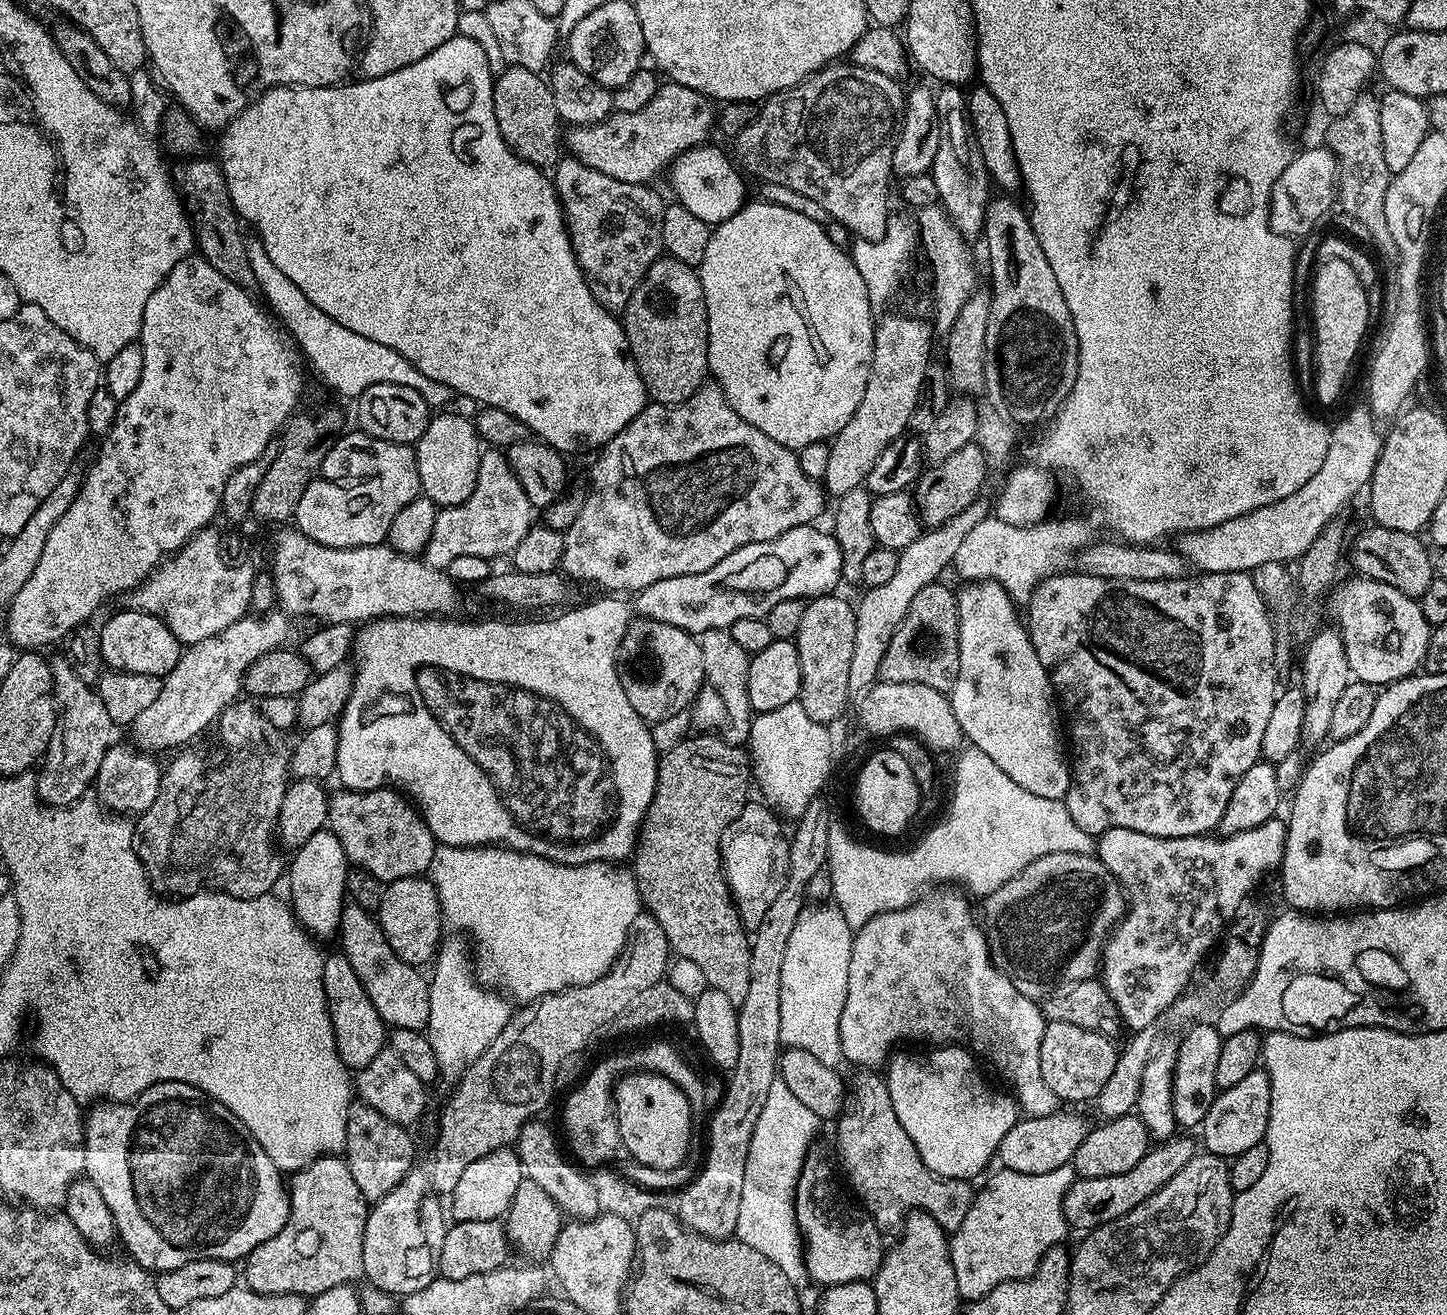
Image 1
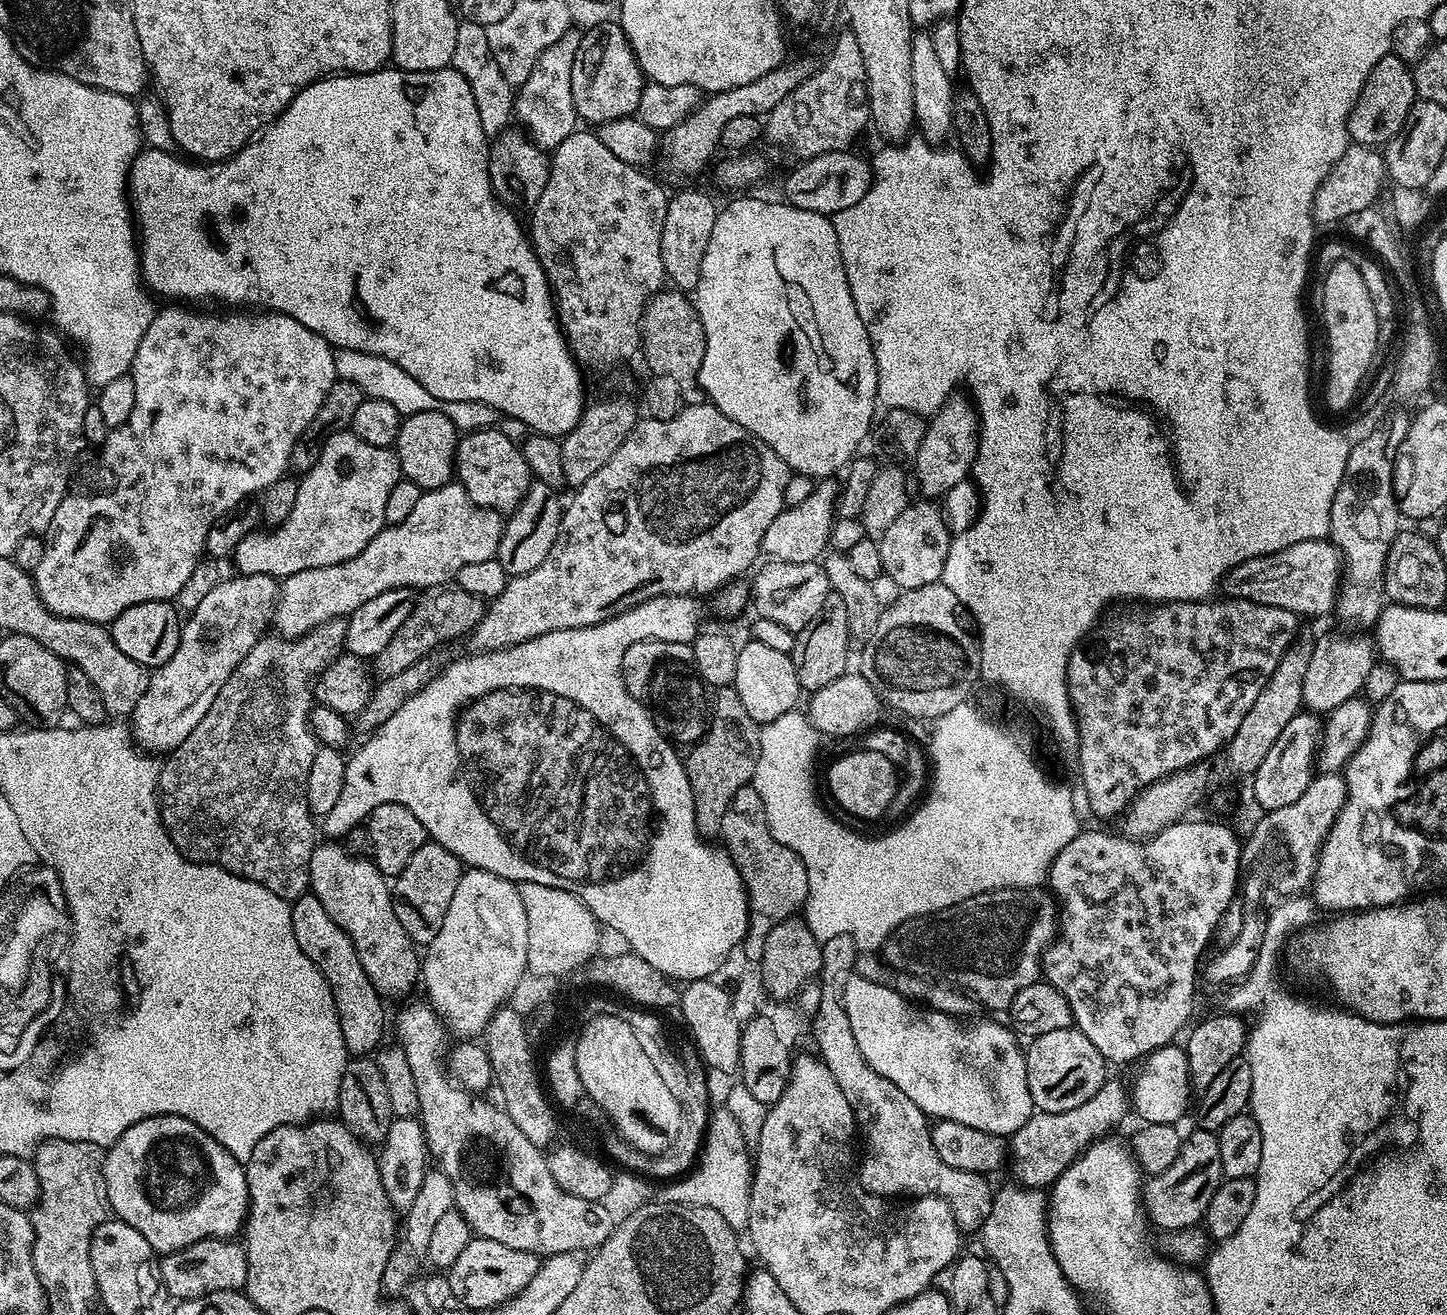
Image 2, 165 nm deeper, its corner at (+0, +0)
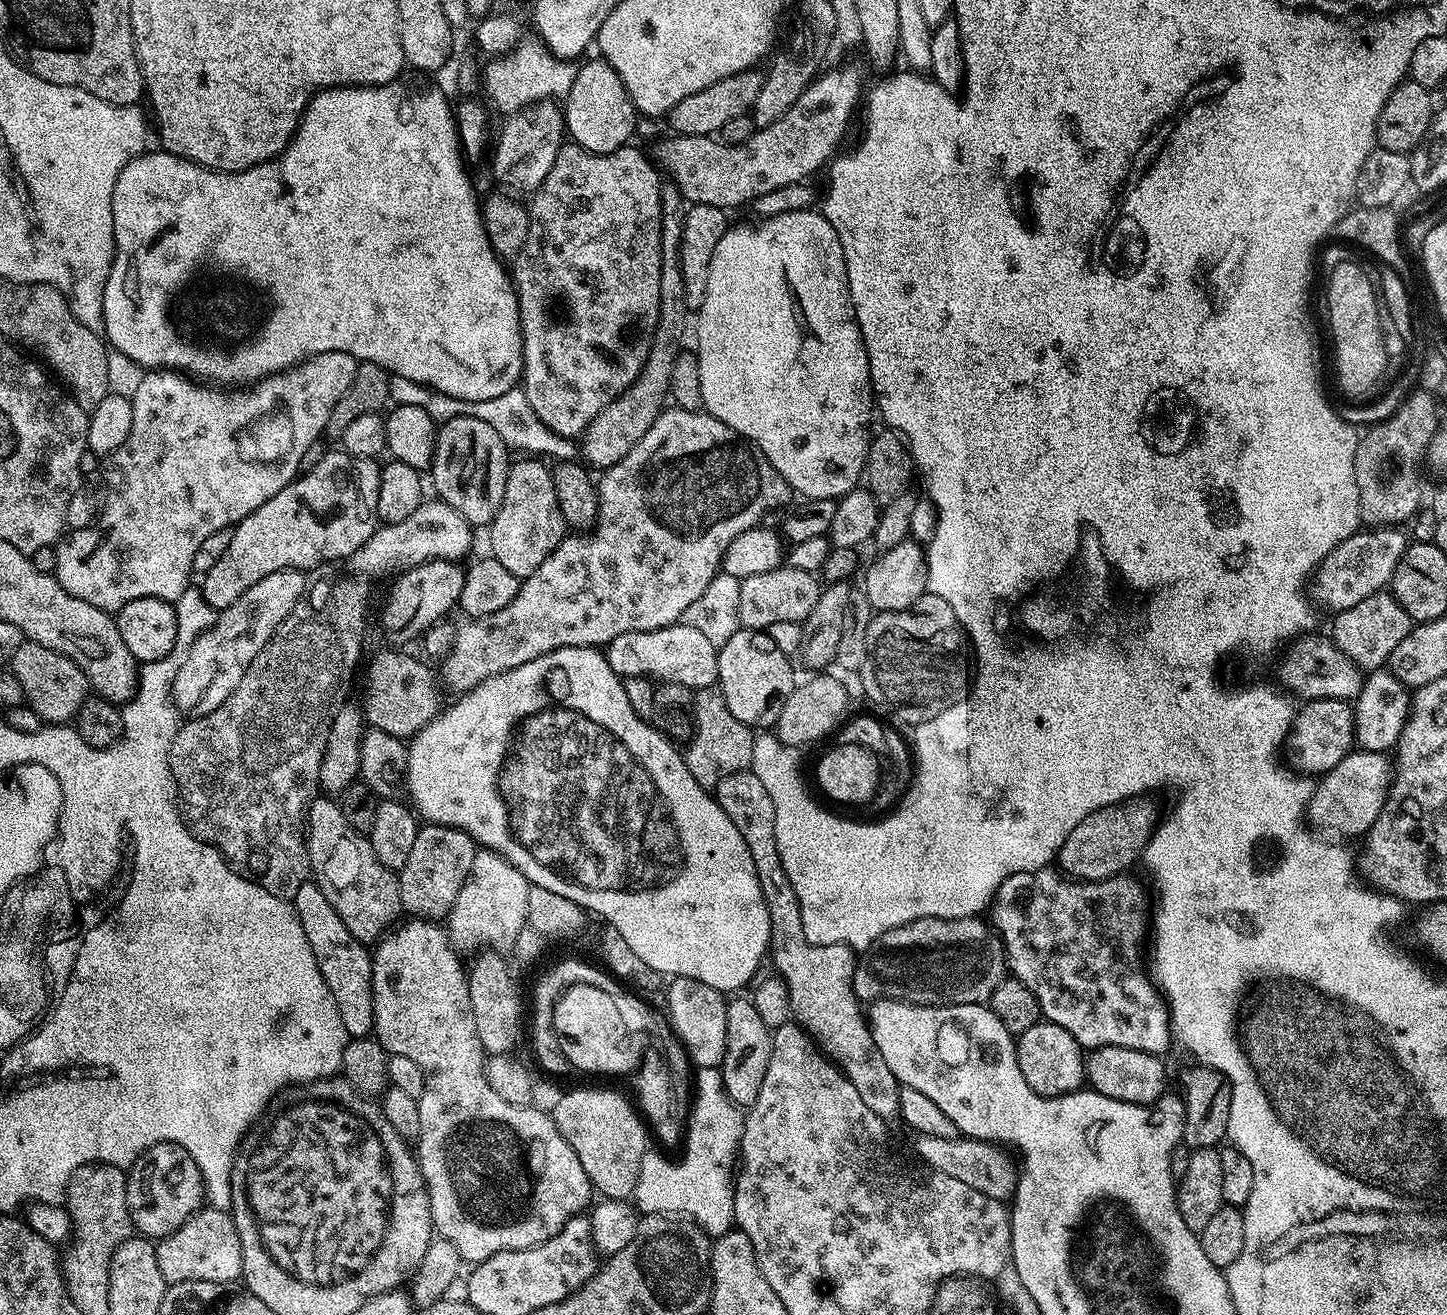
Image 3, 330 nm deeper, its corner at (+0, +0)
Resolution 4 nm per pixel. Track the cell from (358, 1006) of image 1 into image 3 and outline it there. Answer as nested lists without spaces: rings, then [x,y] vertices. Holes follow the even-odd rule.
[[[306,882],[298,886],[298,894],[294,901],[298,918],[302,922],[302,930],[306,930],[306,942],[310,942],[310,950],[314,950],[314,962],[318,962],[318,970],[322,970],[322,978],[338,1006],[338,1014],[342,1014],[342,1026],[346,1026],[349,1037],[364,1038],[373,1031],[376,1019],[374,1018],[374,998],[372,997],[372,956],[369,949],[350,930],[346,930],[346,922],[338,918],[338,910],[330,906],[330,898],[315,882]]]

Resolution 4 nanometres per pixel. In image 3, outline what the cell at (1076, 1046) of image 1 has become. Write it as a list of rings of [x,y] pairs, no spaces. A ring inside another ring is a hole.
[[[1047,1022],[1035,1024],[1021,1036],[1015,1037],[1014,1051],[1018,1058],[1018,1070],[1022,1070],[1022,1078],[1026,1078],[1026,1086],[1040,1096],[1065,1096],[1081,1091],[1086,1080],[1086,1052],[1070,1030],[1062,1030],[1062,1026]]]

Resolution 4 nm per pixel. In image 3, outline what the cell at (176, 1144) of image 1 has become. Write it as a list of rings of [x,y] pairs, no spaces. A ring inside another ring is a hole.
[[[177,1144],[150,1146],[127,1169],[126,1202],[133,1229],[145,1238],[163,1238],[186,1222],[205,1203],[204,1179],[190,1154]]]

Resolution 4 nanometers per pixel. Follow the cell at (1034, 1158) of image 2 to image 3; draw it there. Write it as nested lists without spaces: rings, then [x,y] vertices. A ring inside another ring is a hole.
[[[917,1135],[915,1139],[916,1152],[921,1156],[919,1159],[932,1171],[950,1174],[950,1178],[958,1178],[958,1182],[978,1190],[978,1194],[986,1194],[986,1198],[1011,1201],[1016,1190],[1018,1168],[1000,1153],[1003,1151],[997,1145],[971,1138],[948,1139]]]

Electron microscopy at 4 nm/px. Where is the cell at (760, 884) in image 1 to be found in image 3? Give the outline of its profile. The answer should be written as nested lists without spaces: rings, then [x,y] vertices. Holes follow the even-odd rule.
[[[750,770],[735,772],[716,783],[714,789],[716,801],[726,810],[726,818],[738,826],[738,834],[742,834],[746,847],[750,850],[750,858],[754,858],[754,870],[758,874],[758,886],[762,886],[762,898],[766,902],[766,910],[770,914],[770,930],[772,942],[770,945],[770,964],[777,968],[779,979],[783,981],[789,992],[789,1006],[795,1023],[799,1024],[812,1037],[817,1048],[844,1073],[852,1083],[854,1090],[862,1094],[862,1102],[874,1110],[874,1114],[885,1118],[895,1117],[900,1111],[901,1083],[896,1075],[886,1066],[886,1058],[874,1046],[872,1029],[862,1011],[861,1001],[856,999],[852,990],[852,979],[858,963],[857,953],[843,946],[827,944],[811,944],[802,930],[802,918],[798,906],[798,894],[794,894],[794,886],[782,866],[782,858],[778,850],[776,837],[776,815],[774,802],[770,802],[770,794],[766,794],[766,786],[758,782],[758,778]]]

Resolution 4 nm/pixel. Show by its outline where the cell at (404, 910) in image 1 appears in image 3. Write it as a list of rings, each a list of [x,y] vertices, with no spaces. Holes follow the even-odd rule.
[[[425,823],[418,830],[418,838],[414,838],[406,866],[398,870],[401,909],[417,920],[443,921],[472,873],[477,851],[478,845],[469,832],[445,824]]]

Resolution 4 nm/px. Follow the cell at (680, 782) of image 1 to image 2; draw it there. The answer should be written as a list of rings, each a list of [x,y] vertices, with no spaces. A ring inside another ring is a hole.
[[[735,687],[715,689],[710,708],[708,731],[697,744],[691,745],[689,752],[692,753],[686,756],[684,769],[690,778],[694,814],[700,835],[716,838],[719,837],[722,818],[734,794],[738,794],[740,788],[749,787],[756,773],[761,725],[750,718],[750,714],[746,714],[746,706],[742,706],[742,698],[738,698]]]

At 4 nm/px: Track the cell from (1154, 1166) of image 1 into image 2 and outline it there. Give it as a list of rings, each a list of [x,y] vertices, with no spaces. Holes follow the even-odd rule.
[[[1195,1130],[1183,1137],[1177,1157],[1162,1173],[1153,1175],[1142,1188],[1142,1207],[1153,1225],[1164,1228],[1165,1233],[1199,1225],[1210,1198],[1218,1190],[1222,1173],[1220,1170],[1220,1142],[1216,1132]]]

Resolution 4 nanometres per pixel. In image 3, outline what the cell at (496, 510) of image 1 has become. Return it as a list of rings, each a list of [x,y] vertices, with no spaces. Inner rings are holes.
[[[425,499],[405,521],[377,527],[372,537],[356,551],[354,563],[380,576],[383,572],[399,573],[425,564],[427,560],[463,561],[463,556],[472,548],[473,525],[467,524],[462,514],[455,512],[444,500],[431,499]]]

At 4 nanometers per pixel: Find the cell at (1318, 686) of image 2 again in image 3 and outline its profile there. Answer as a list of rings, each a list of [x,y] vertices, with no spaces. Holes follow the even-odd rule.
[[[1385,590],[1370,594],[1370,598],[1362,598],[1358,606],[1350,606],[1350,610],[1335,613],[1336,625],[1330,631],[1331,639],[1365,673],[1372,672],[1375,668],[1383,668],[1388,663],[1390,654],[1394,654],[1394,649],[1406,634],[1410,634],[1414,623],[1402,610],[1402,606],[1396,601],[1391,591]]]

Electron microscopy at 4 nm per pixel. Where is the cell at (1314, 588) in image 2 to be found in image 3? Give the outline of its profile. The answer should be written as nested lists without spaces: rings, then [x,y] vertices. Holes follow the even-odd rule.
[[[1385,526],[1357,530],[1350,538],[1346,538],[1346,542],[1339,544],[1314,573],[1310,592],[1315,603],[1321,609],[1332,608],[1333,613],[1345,612],[1350,610],[1350,606],[1358,606],[1362,598],[1370,598],[1370,594],[1385,591],[1392,583],[1392,575],[1402,554],[1410,545],[1409,538],[1400,532],[1403,531],[1399,527]]]

